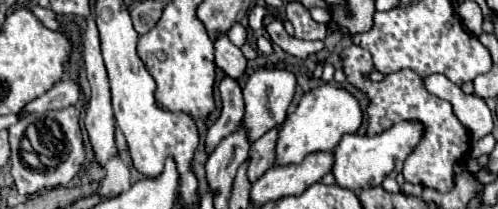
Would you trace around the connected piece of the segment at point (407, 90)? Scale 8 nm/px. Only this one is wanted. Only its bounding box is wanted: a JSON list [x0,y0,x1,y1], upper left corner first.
[341,45,471,193]

